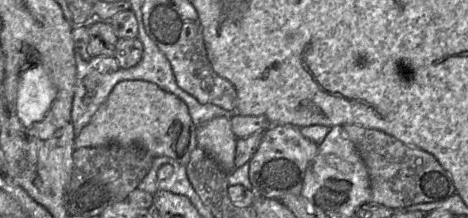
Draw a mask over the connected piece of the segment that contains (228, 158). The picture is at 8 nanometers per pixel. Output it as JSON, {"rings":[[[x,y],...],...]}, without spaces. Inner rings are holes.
{"rings":[[[213,118],[197,127],[197,143],[227,174],[235,170],[234,159],[237,138],[230,118]]]}

